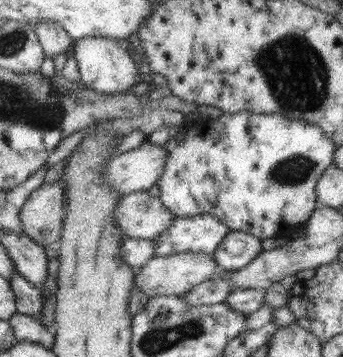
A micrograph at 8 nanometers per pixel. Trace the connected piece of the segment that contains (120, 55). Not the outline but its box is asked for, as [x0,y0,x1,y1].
[71,37,141,94]

